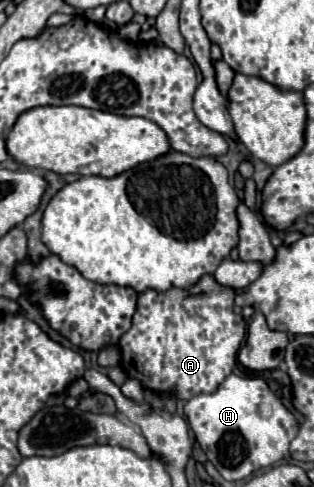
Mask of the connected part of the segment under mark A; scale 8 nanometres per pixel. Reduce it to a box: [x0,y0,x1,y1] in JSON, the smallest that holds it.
[120,275,246,399]

